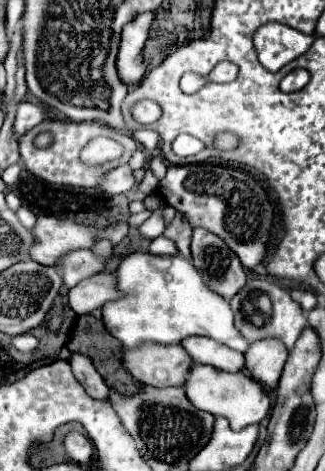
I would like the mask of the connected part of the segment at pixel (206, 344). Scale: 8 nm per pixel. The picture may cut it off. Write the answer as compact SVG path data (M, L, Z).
M189 337L181 341L181 347L189 353L193 363L205 363L213 365L223 371L241 371L245 367L243 353L231 351L229 347L223 347L221 343L215 343L207 337Z

